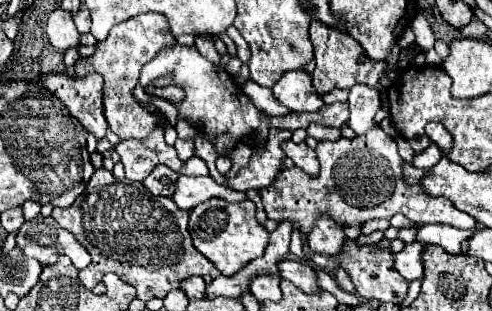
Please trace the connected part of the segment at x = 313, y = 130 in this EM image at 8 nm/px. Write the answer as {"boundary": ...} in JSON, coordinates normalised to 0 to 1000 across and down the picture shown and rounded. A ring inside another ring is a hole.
{"boundary":[[[632,395],[622,415],[624,434],[640,450],[685,450],[693,444],[693,418],[685,412],[669,412],[669,405],[652,405],[652,399]]]}

